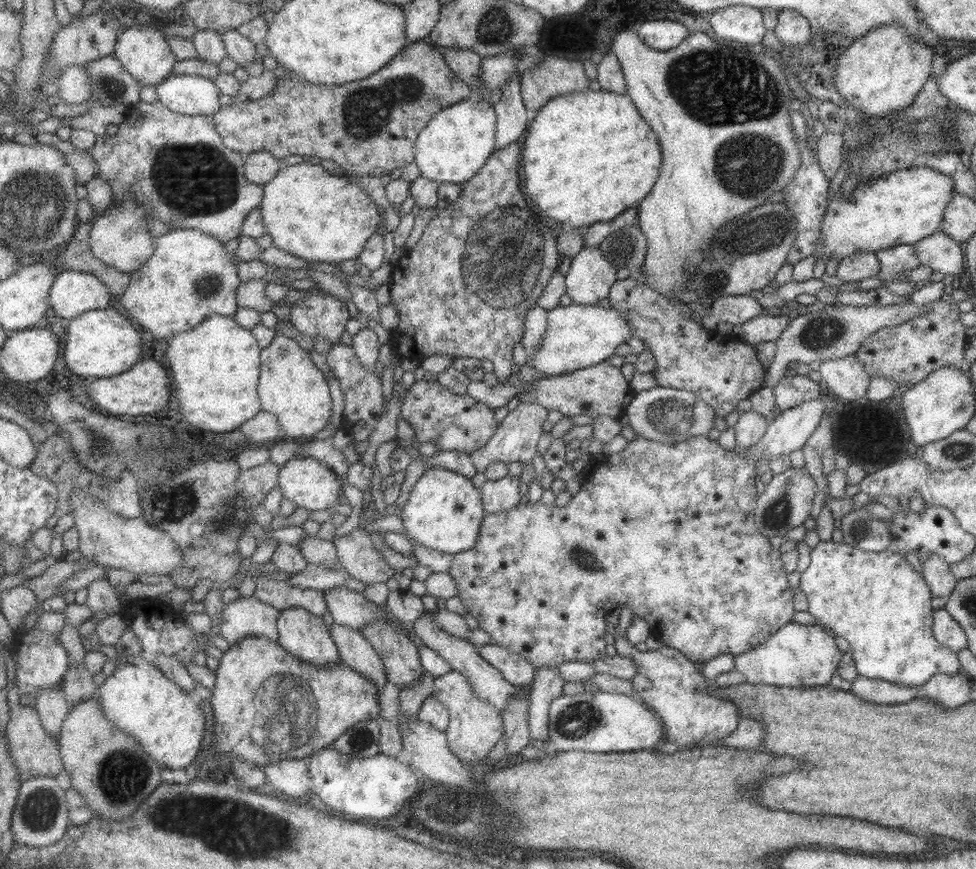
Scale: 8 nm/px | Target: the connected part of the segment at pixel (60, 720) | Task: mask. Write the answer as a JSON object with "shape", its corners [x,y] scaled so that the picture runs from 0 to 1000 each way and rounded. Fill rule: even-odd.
{"shape":[[[50,791],[40,795],[37,802],[36,814],[43,826],[44,835],[47,835],[46,840],[55,848],[60,848],[73,816],[67,794],[60,791]]]}

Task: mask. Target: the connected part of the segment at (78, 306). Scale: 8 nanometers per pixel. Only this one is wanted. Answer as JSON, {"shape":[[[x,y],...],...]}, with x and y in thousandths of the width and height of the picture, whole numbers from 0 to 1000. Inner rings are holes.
{"shape":[[[64,312],[52,333],[53,361],[72,371],[90,357],[112,354],[114,338],[110,327],[98,315]]]}

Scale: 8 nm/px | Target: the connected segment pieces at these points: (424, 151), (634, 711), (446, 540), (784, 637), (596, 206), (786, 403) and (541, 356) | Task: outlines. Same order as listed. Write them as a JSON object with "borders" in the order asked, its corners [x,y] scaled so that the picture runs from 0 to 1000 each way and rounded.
{"borders":[[[[481,112],[446,130],[425,160],[425,183],[429,203],[452,212],[474,212],[482,207],[506,175],[507,129],[499,114]]],[[[600,793],[588,800],[572,801],[565,804],[561,815],[560,852],[571,864],[596,863],[607,867],[644,867],[657,862],[669,862],[677,849],[680,849],[680,838],[676,826],[651,800],[623,797],[614,794]]],[[[451,536],[438,537],[433,542],[433,545],[421,560],[419,572],[412,585],[410,596],[420,619],[435,631],[450,633],[450,635],[461,639],[481,633],[487,626],[493,600],[498,593],[493,575],[492,560],[485,559],[483,552],[477,548]]],[[[809,715],[797,723],[782,741],[751,756],[752,770],[761,776],[763,786],[795,791],[833,792],[849,787],[851,779],[857,774],[863,753],[847,725],[841,725],[837,718],[823,719]]],[[[618,102],[589,105],[563,114],[541,137],[535,157],[533,184],[533,215],[536,223],[558,246],[560,255],[574,255],[585,262],[611,255],[622,255],[640,241],[659,230],[671,213],[677,192],[677,175],[671,152],[654,131],[649,116],[640,108]]],[[[818,430],[813,434],[802,434],[792,445],[791,451],[798,474],[811,471],[827,461],[837,460],[844,453],[839,448],[838,440],[831,437],[828,432]]],[[[585,348],[581,352],[570,352],[560,360],[560,375],[552,400],[540,410],[538,420],[545,421],[558,433],[571,433],[594,423],[601,423],[622,415],[634,396],[649,388],[648,377],[638,360],[631,354],[618,354]]]]}

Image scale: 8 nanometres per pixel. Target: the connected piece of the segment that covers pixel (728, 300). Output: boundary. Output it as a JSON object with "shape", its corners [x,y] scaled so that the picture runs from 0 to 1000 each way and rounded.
{"shape":[[[767,338],[739,339],[731,344],[726,353],[727,361],[718,364],[717,371],[718,375],[724,380],[733,376],[736,371],[761,373],[781,361],[781,353]]]}

